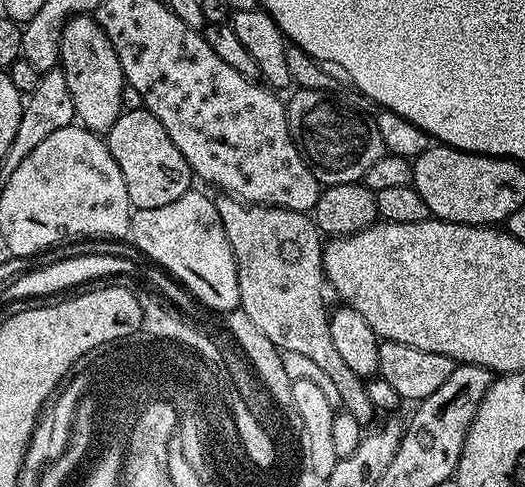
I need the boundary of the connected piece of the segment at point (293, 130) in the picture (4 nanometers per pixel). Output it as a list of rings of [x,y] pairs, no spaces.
[[[303,88],[294,90],[294,95],[287,99],[285,112],[289,122],[289,132],[293,138],[293,144],[299,149],[299,153],[305,158],[305,163],[315,173],[315,177],[323,185],[331,183],[356,183],[364,180],[367,169],[379,161],[379,157],[386,154],[383,145],[383,137],[379,137],[376,118],[362,114],[353,105],[344,107],[336,103],[335,98],[330,97],[324,91],[312,91]]]

